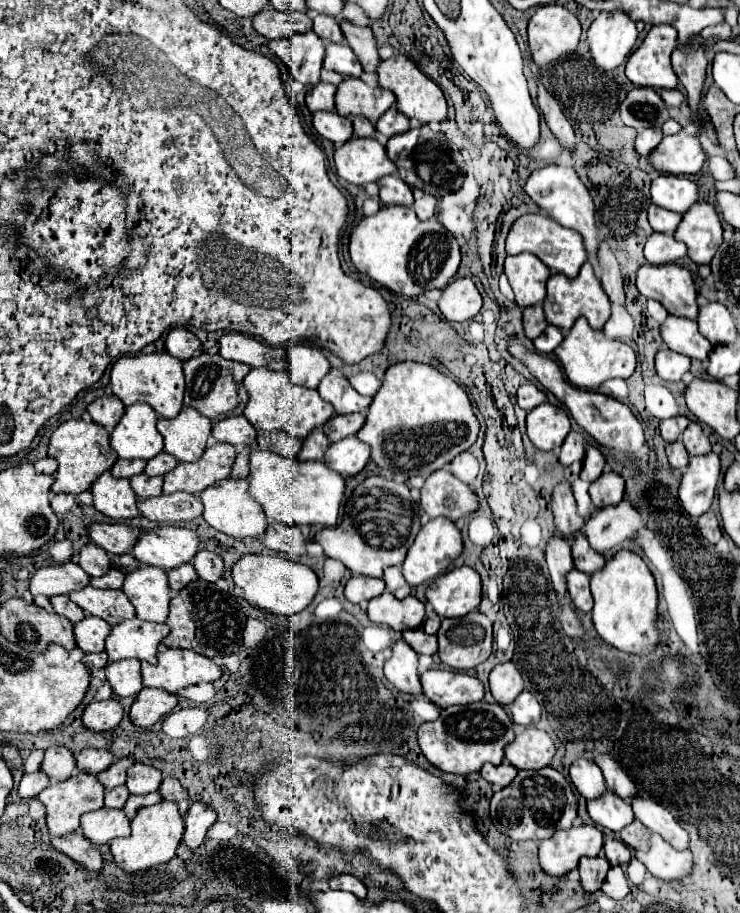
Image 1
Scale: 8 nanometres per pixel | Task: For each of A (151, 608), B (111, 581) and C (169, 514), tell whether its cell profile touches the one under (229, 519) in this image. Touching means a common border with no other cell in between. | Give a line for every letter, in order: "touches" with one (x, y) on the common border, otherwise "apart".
A: apart
B: apart
C: touches (202, 505)

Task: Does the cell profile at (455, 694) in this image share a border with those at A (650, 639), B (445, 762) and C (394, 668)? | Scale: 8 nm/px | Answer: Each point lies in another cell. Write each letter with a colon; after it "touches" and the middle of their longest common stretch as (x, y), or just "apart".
A: apart
B: touches (461, 704)
C: touches (420, 684)

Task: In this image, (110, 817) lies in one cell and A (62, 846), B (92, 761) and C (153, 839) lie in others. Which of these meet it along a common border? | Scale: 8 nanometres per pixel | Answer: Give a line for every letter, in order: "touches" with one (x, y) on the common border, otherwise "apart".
A: touches (87, 839)
B: apart
C: touches (122, 837)

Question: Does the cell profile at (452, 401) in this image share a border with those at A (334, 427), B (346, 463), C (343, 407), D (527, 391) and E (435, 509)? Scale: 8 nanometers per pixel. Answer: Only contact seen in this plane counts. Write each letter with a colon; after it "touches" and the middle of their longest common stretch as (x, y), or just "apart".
A: touches (362, 425)
B: touches (365, 443)
C: touches (369, 406)
D: apart
E: touches (433, 471)

